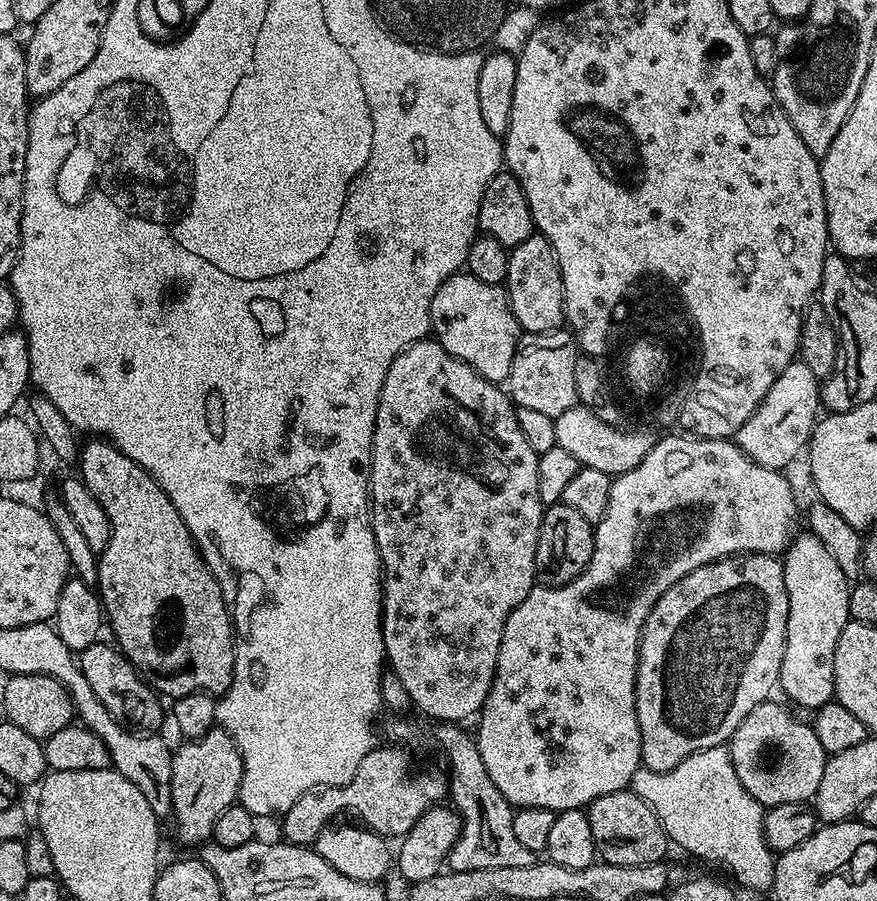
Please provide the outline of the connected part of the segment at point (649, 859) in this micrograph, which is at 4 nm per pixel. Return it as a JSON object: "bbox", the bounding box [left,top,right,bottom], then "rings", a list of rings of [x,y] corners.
{"bbox":[586,790,670,866],"rings":[[[630,790],[615,792],[614,794],[602,794],[602,798],[594,798],[594,802],[586,809],[590,822],[590,832],[593,835],[595,851],[599,859],[605,864],[617,864],[618,866],[646,866],[667,857],[670,841],[662,822]]]}

